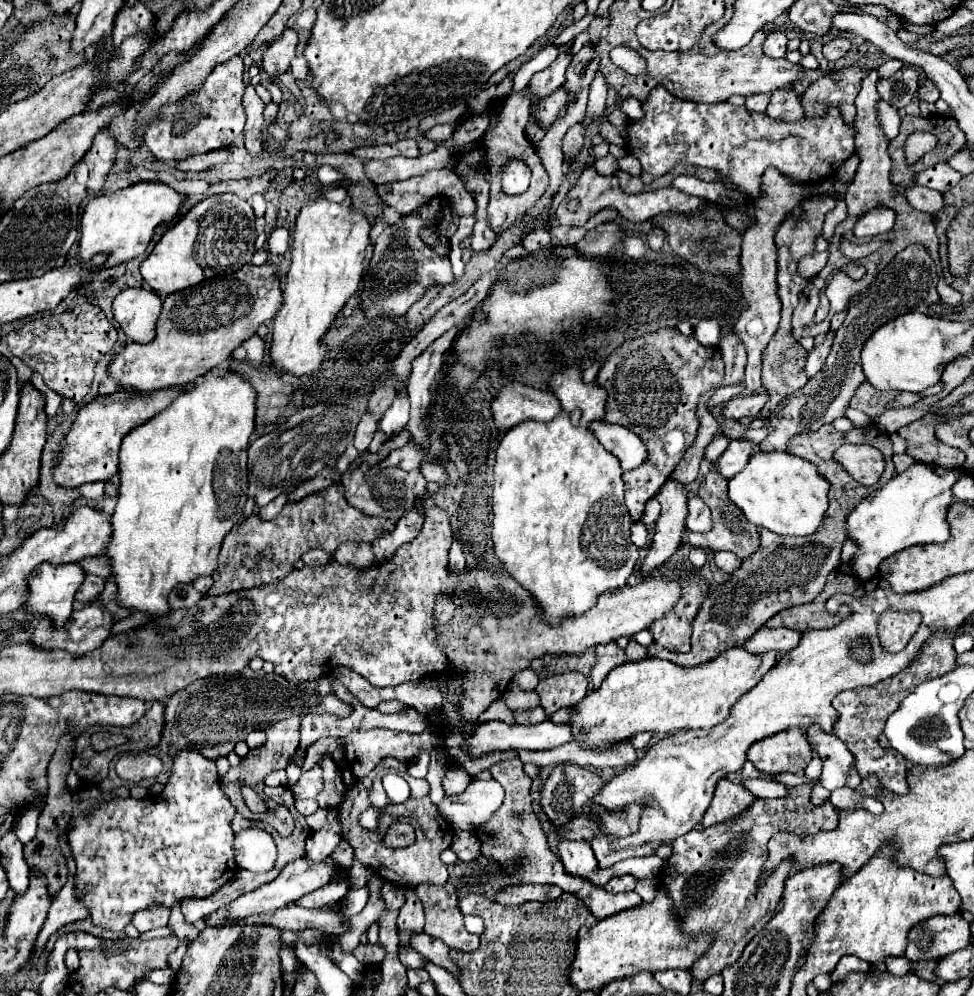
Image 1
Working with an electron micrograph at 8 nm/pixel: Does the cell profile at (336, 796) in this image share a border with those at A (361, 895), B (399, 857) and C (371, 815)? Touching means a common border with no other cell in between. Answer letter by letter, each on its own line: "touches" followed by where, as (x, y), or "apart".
A: apart
B: touches (344, 796)
C: apart

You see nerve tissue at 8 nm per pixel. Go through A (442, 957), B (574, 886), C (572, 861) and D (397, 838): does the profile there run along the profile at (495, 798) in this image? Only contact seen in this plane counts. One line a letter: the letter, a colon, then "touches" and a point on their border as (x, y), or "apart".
A: apart
B: touches (499, 807)
C: apart
D: apart

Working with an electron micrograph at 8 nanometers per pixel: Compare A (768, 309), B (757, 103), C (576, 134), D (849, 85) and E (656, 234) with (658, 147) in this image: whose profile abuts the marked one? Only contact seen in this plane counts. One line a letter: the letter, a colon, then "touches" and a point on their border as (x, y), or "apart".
A: touches (782, 175)
B: touches (752, 110)
C: apart
D: touches (825, 111)
E: apart

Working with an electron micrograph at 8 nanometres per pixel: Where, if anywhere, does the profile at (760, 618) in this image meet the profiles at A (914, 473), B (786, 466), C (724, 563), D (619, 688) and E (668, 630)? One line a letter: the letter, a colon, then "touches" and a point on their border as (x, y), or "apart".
A: touches (861, 500)
B: touches (827, 500)
C: touches (734, 570)
D: touches (692, 666)
E: touches (691, 631)

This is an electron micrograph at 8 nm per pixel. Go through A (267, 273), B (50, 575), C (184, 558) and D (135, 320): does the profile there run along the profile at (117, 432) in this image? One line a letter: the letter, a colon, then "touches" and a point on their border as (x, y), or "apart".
A: touches (153, 390)
B: apart
C: touches (142, 424)
D: apart

